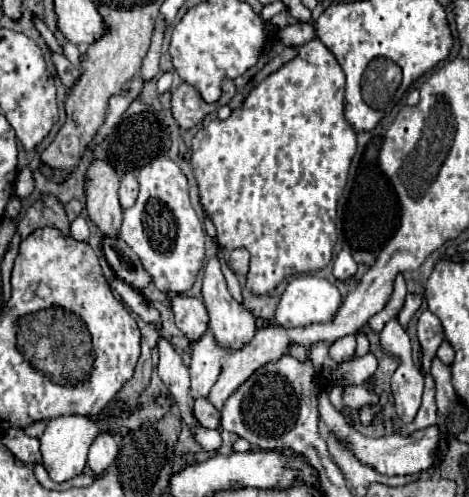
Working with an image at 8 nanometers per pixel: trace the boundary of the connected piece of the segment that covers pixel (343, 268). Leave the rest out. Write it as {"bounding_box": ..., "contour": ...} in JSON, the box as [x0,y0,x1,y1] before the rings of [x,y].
{"bounding_box":[334,249,358,281],"contour":[[[342,249],[338,255],[336,255],[336,261],[334,261],[334,277],[340,279],[340,281],[346,281],[350,277],[356,275],[356,269],[358,269],[358,263],[352,259],[350,251],[348,249]]]}

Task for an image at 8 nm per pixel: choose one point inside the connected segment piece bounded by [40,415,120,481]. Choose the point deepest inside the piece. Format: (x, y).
(65, 443)

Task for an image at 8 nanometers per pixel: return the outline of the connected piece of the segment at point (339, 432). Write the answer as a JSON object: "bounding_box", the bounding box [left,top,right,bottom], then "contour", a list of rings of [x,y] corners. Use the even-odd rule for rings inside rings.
{"bounding_box":[316,385,440,475],"contour":[[[322,385],[316,387],[318,391],[318,409],[320,409],[320,417],[322,421],[328,425],[328,429],[332,431],[332,435],[362,463],[368,465],[372,469],[376,469],[382,475],[412,475],[412,473],[420,473],[428,467],[434,465],[436,461],[436,453],[438,453],[438,445],[440,445],[440,431],[438,427],[428,427],[428,429],[420,429],[416,433],[412,433],[410,437],[402,437],[398,433],[394,435],[384,435],[378,439],[370,439],[364,437],[362,433],[358,433],[354,427],[350,427],[344,419],[344,415],[340,411],[336,411],[326,395],[326,389],[322,389]]]}

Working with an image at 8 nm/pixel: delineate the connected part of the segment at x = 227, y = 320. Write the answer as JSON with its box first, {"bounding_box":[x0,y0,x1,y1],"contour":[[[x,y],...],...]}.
{"bounding_box":[202,257,256,351],"contour":[[[212,257],[206,267],[204,267],[204,283],[202,283],[202,295],[204,295],[204,305],[206,305],[206,311],[208,311],[208,329],[212,331],[216,343],[228,351],[234,351],[234,349],[242,349],[244,345],[248,345],[256,333],[256,325],[254,325],[254,317],[252,313],[236,303],[232,299],[232,295],[228,293],[228,287],[226,287],[226,281],[224,281],[224,275],[222,275],[222,269],[220,269],[220,261],[218,257]]]}

